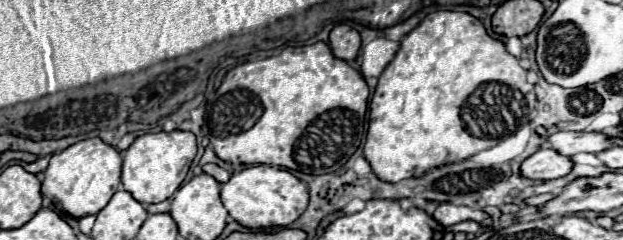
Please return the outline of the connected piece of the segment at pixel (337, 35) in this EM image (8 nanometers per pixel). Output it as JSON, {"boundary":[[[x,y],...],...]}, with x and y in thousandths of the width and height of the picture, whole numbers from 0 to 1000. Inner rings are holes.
{"boundary":[[[543,96],[530,129],[530,204],[543,246],[552,254],[568,254],[575,213],[578,213],[578,146],[571,121]]]}

